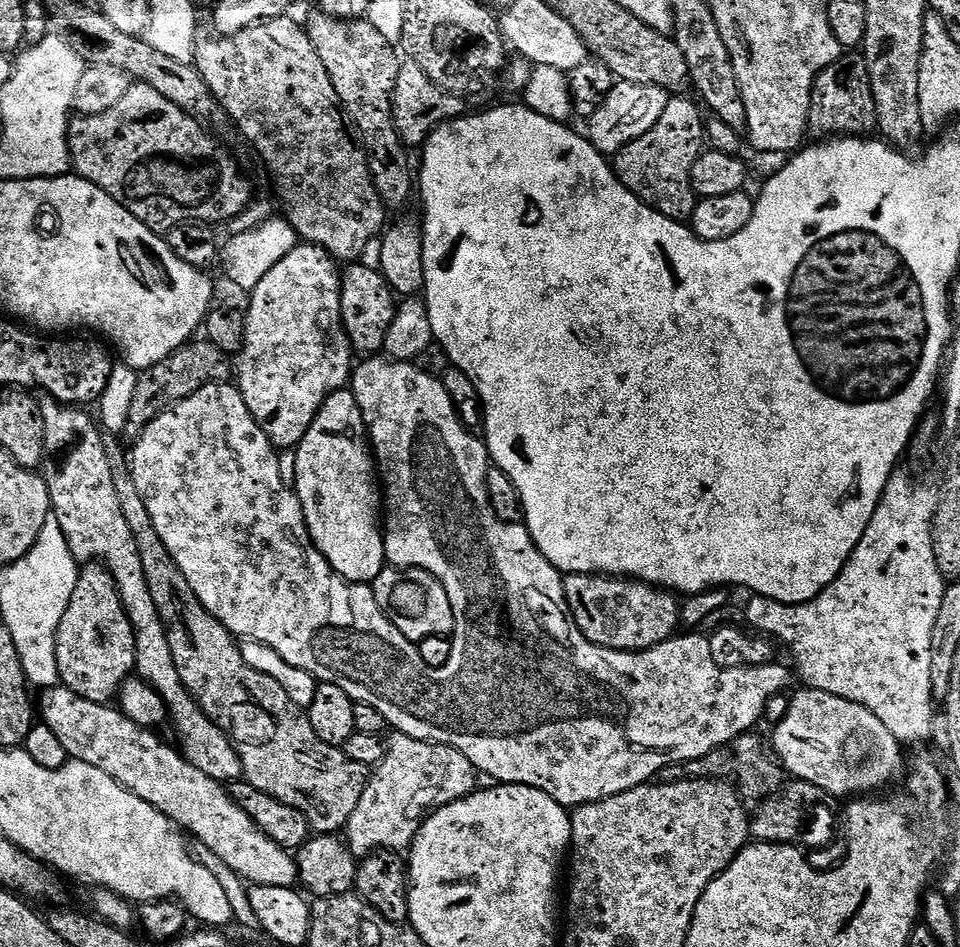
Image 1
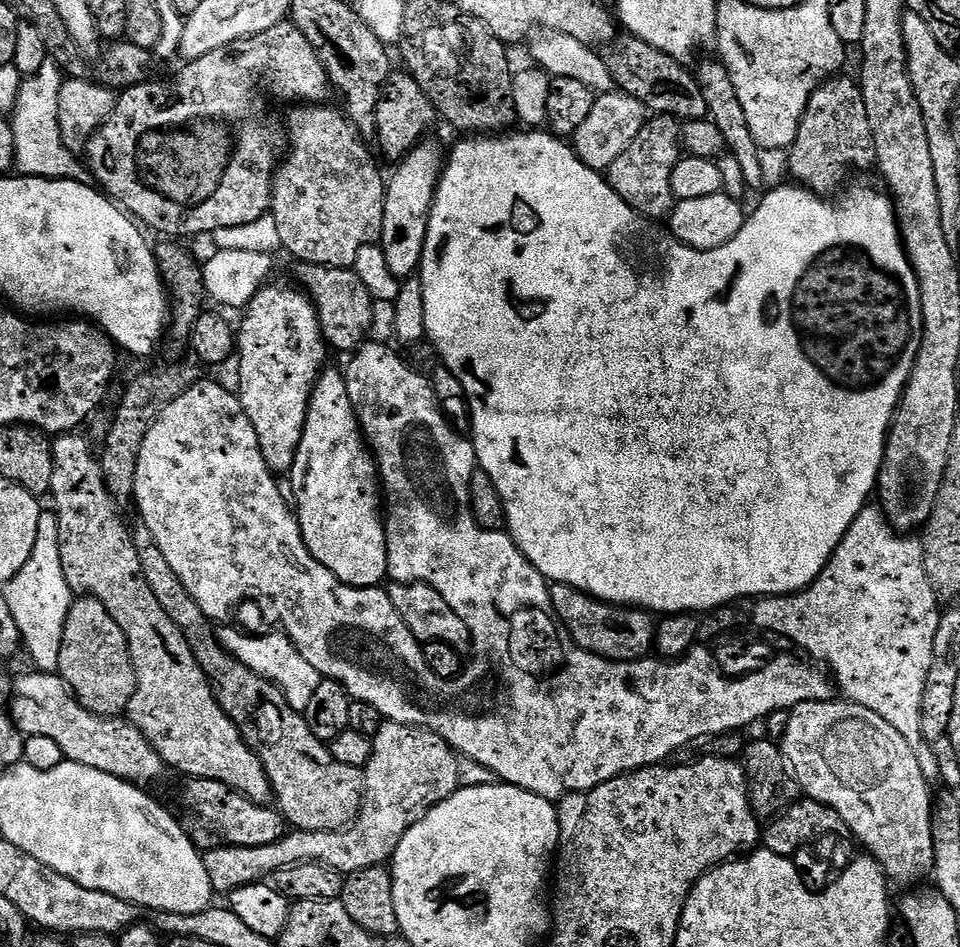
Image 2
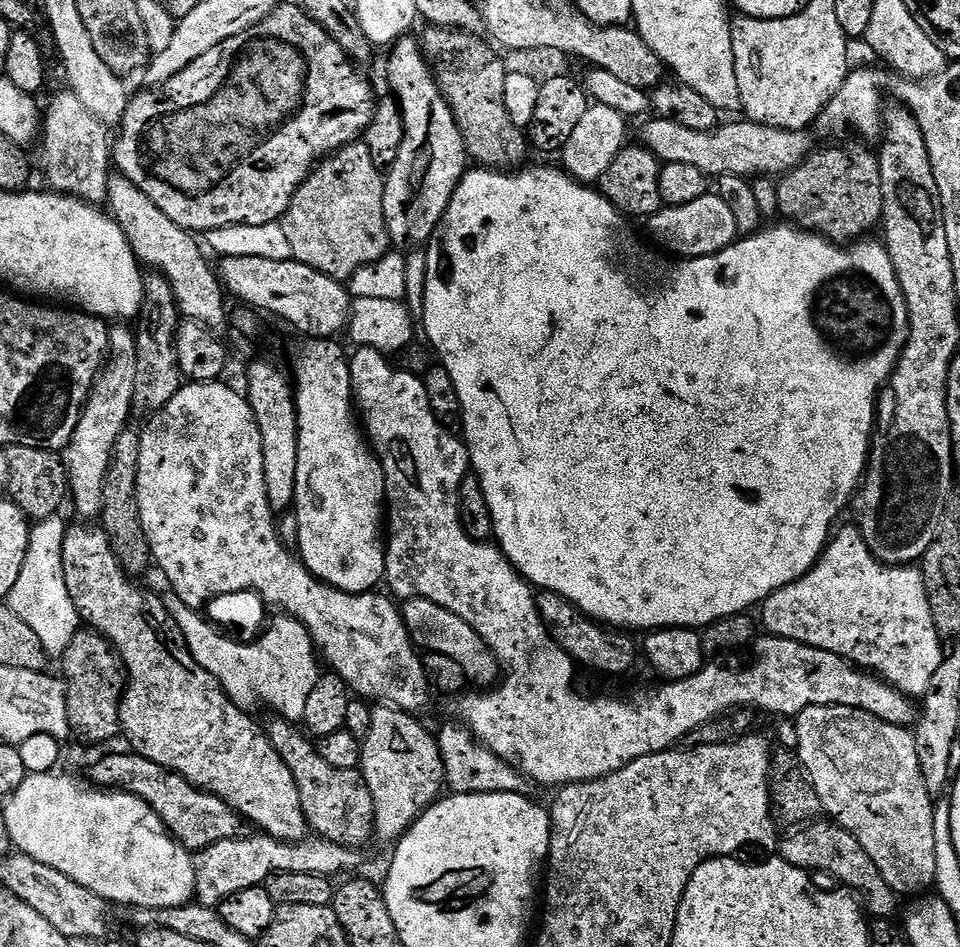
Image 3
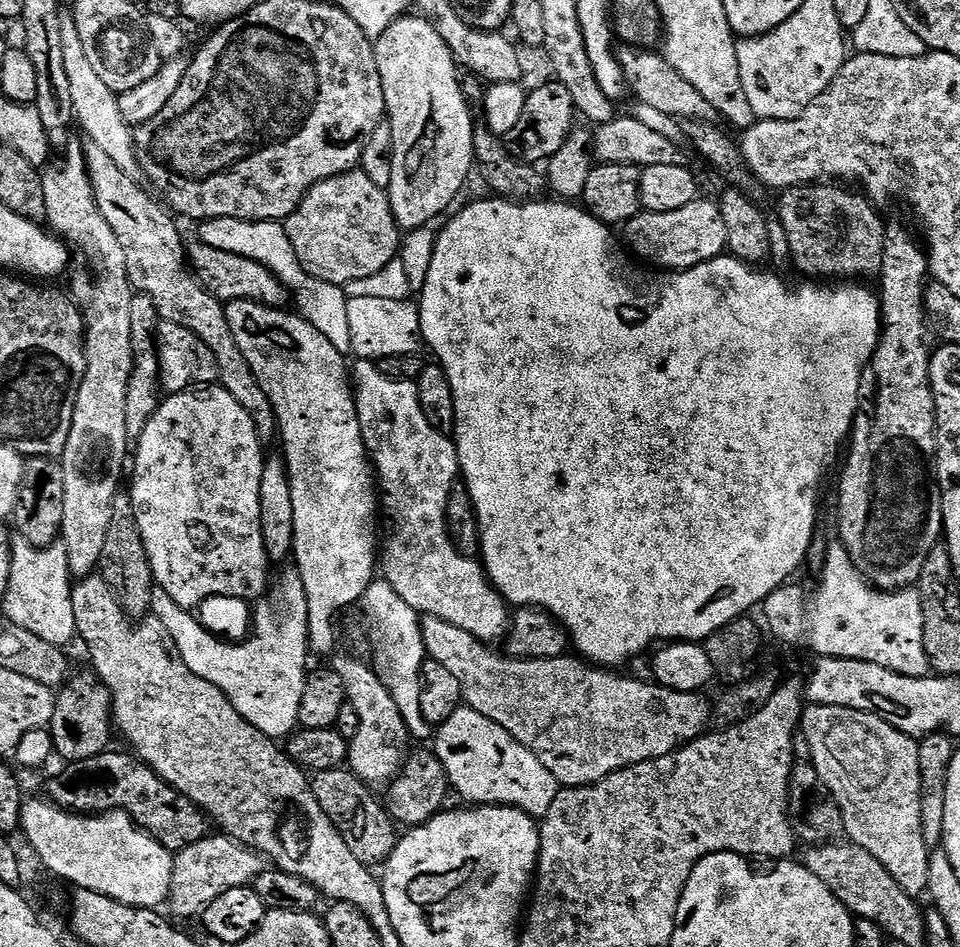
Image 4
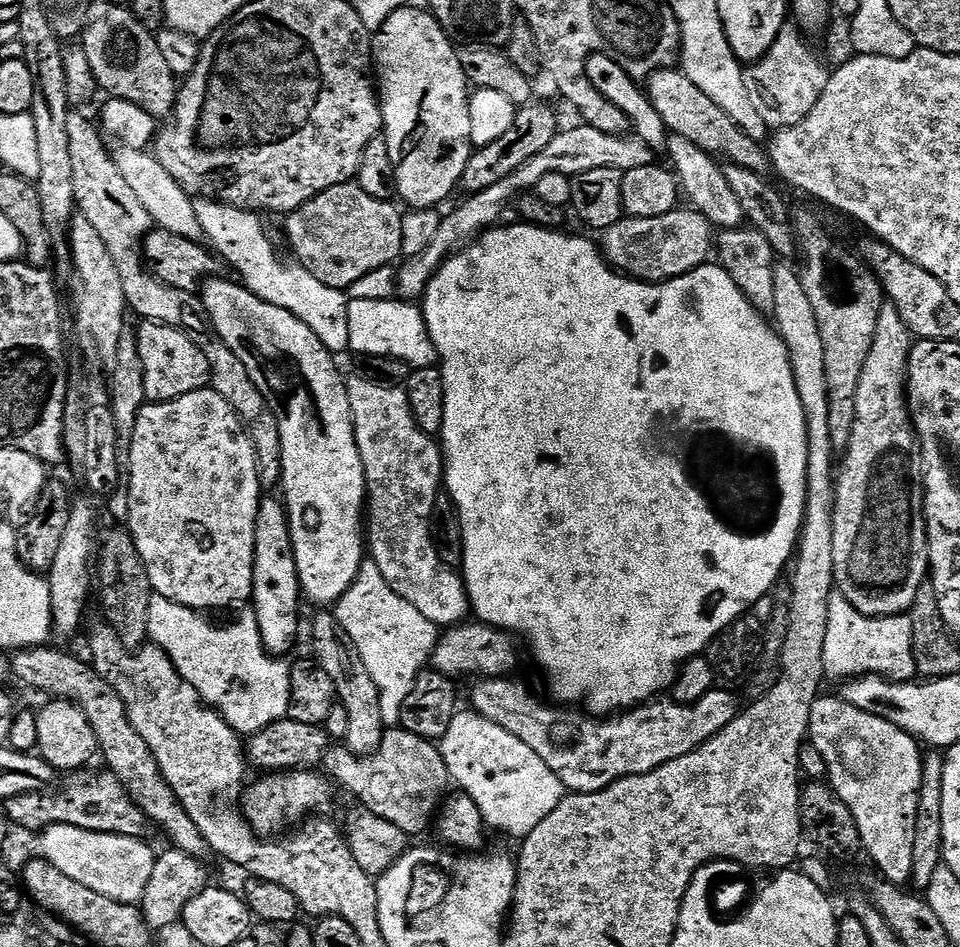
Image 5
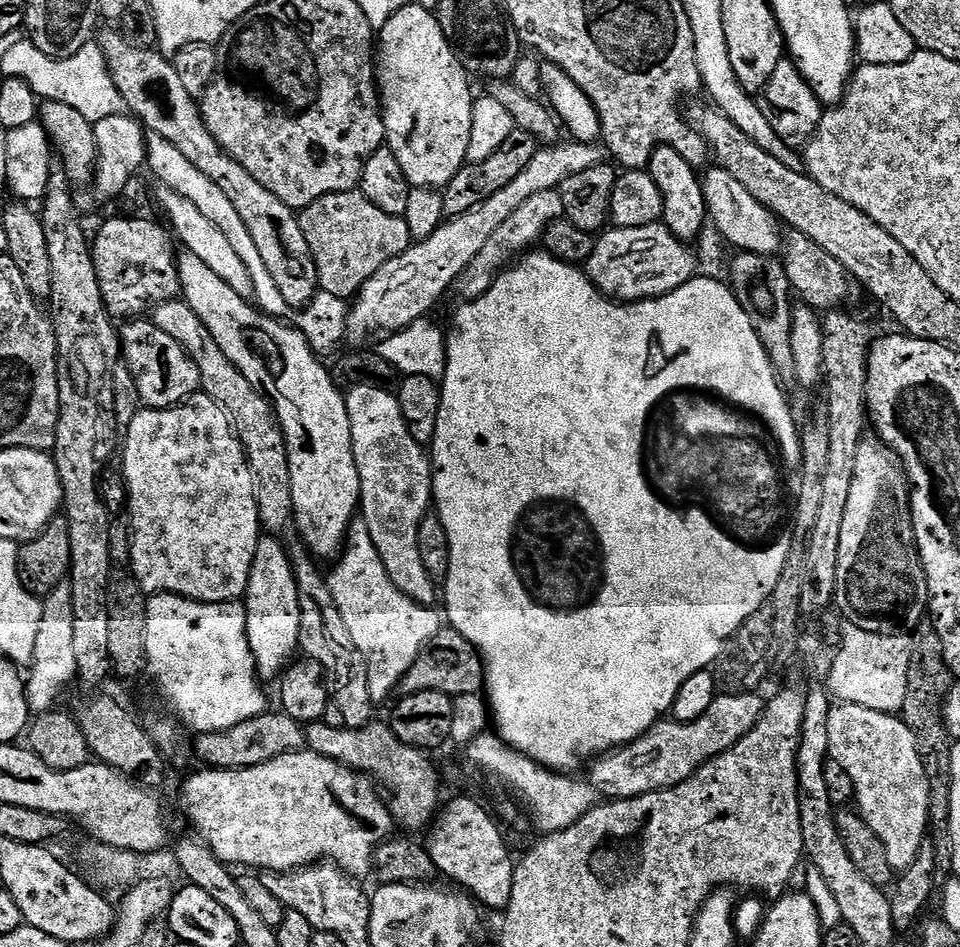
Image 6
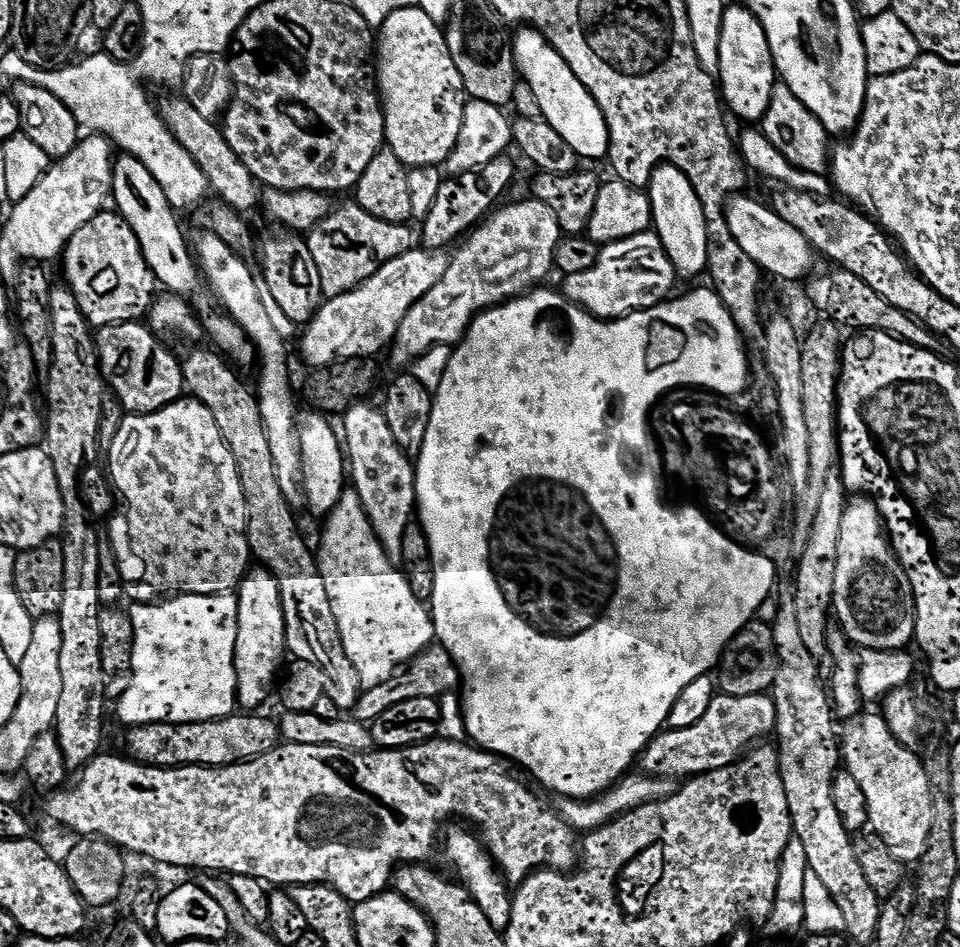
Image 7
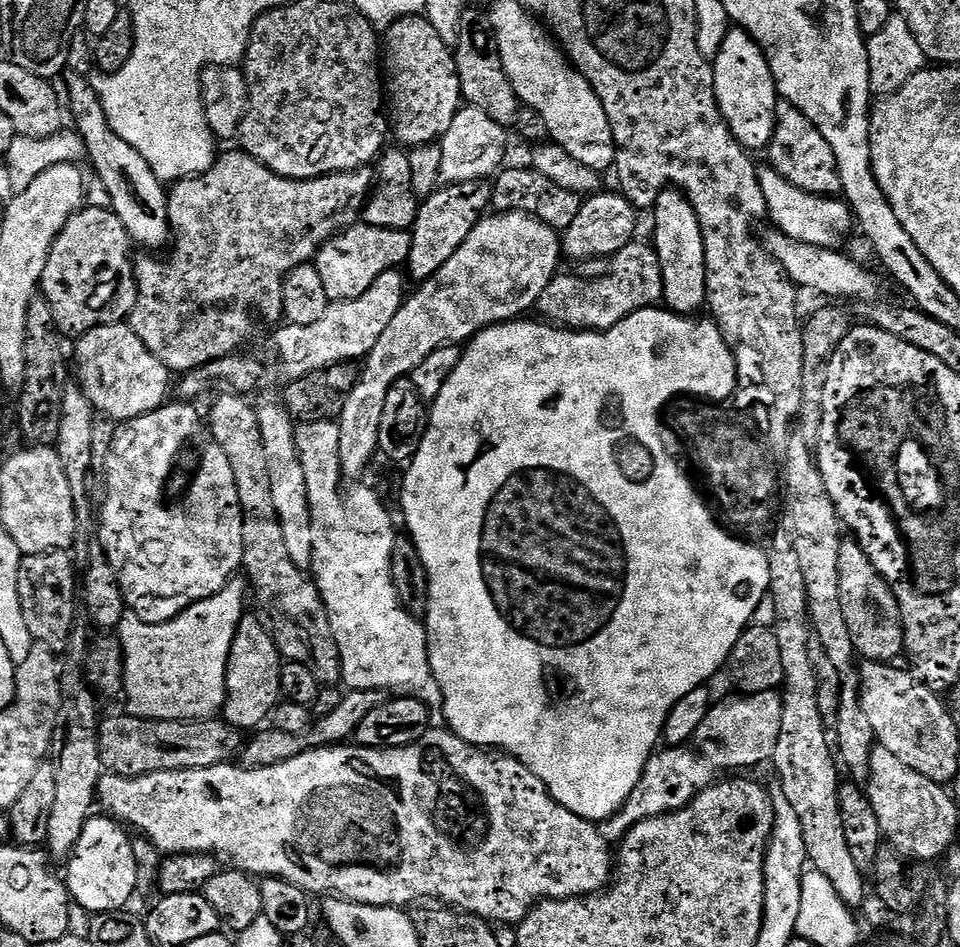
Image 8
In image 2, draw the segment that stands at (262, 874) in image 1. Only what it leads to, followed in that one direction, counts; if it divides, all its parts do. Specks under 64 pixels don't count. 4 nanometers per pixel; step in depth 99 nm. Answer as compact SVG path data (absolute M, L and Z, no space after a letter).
M32 670L29 676L17 675L10 692L10 715L18 730L25 737L54 738L54 742L62 746L65 760L102 770L137 786L149 786L166 772L164 759L133 724L124 718L99 716L86 710L78 703L72 689L60 675L39 670Z

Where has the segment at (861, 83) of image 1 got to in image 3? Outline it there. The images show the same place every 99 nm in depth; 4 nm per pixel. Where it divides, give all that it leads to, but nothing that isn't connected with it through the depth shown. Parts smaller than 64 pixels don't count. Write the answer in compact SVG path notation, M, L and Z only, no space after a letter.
M836 142L833 148L820 148L817 147L815 150L809 152L808 157L806 157L801 164L796 168L790 169L789 172L784 173L783 176L779 177L775 181L778 196L778 206L780 207L780 216L783 217L785 221L791 222L795 227L804 229L805 232L814 232L821 236L825 236L827 240L831 240L833 244L838 244L841 246L851 245L853 242L859 242L869 234L881 227L882 221L884 219L884 203L882 202L882 174L880 173L880 158L875 151L872 152L867 148L867 143L856 142L860 144L840 144L844 142Z

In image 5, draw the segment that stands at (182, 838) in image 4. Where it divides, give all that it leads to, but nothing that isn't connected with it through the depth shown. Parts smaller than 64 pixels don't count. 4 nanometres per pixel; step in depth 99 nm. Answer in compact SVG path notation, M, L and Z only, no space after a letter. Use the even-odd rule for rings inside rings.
M77 770L55 790L18 794L3 801L9 825L25 828L28 832L43 833L50 826L78 826L78 830L94 830L106 834L129 836L135 840L148 838L154 825L147 814L132 801L130 794L113 772ZM61 787L61 788L60 788ZM60 788L60 789L59 789ZM56 791L57 792L52 792Z

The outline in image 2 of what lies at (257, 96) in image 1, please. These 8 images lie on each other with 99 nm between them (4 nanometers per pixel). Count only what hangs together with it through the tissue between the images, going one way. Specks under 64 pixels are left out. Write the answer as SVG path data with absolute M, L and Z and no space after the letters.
M296 106L288 120L296 124L292 128L292 149L288 161L277 167L272 177L272 206L270 214L278 222L280 248L293 256L293 261L318 266L352 268L356 255L367 244L372 244L384 235L384 201L386 180L380 177L377 157L367 148L365 137L339 107Z

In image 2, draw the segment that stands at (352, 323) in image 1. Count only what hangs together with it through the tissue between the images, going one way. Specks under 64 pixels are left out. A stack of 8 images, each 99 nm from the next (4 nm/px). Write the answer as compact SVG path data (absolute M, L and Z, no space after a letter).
M297 263L296 276L306 289L307 295L316 306L318 322L329 349L355 353L361 344L369 339L374 318L374 295L364 285L362 277L352 268L335 268L317 264Z

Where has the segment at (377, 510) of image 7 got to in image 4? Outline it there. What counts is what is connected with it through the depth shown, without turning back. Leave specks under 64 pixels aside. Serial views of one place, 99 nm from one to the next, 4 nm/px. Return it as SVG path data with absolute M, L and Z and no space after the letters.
M357 359L355 363L356 368L354 364L350 376L354 381L356 413L364 449L368 451L378 481L378 504L383 519L384 516L388 519L388 537L385 540L383 537L380 546L380 572L383 579L390 582L398 596L421 615L442 618L485 642L503 639L510 623L507 601L492 587L483 563L458 554L446 526L446 498L450 498L450 490L458 483L460 476L453 437L434 430L434 426L426 422L426 414L422 414L418 390L413 381L392 380L382 374L371 360Z

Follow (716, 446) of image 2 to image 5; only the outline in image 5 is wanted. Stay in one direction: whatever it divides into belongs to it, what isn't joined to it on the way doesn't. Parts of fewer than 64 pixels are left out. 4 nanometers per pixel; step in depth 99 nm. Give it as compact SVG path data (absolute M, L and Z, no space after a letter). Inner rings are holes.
M527 222L515 223L509 228L493 226L487 232L481 232L467 246L453 252L441 264L439 270L432 275L428 289L424 291L422 297L424 321L436 347L438 367L444 379L444 389L446 390L446 414L438 437L444 454L442 484L446 489L446 495L451 498L452 504L456 507L456 513L460 516L460 533L464 547L462 577L464 588L468 593L468 602L471 604L471 611L474 616L476 614L475 619L479 623L489 624L492 628L502 628L505 631L514 634L518 632L525 636L528 639L528 648L532 651L533 658L540 663L541 670L548 675L548 684L552 687L553 694L564 703L561 705L580 706L576 704L580 704L584 700L585 706L588 707L585 709L589 713L616 714L621 710L631 710L659 697L663 693L660 692L663 688L664 691L671 689L676 675L683 668L684 663L701 655L717 634L745 615L760 598L769 595L773 591L771 588L775 586L776 579L780 576L780 571L784 567L784 571L789 567L800 538L800 528L804 525L807 486L806 415L803 414L802 401L798 396L798 390L795 389L794 374L791 372L791 362L788 360L788 352L783 339L775 327L761 313L757 312L755 306L746 298L746 294L742 294L742 290L738 290L738 286L734 286L734 278L730 278L730 274L726 274L726 270L720 267L719 263L702 264L693 272L687 272L673 280L659 282L633 280L631 276L617 272L604 259L603 251L598 247L597 241L595 244L594 241L583 240L580 236L567 236L567 231L564 230L540 228L536 224ZM662 418L664 420L674 418L674 422L678 422L680 428L720 428L720 432L728 432L728 436L732 436L732 440L741 440L743 444L749 444L751 448L768 448L768 452L772 452L772 456L776 456L776 468L780 468L780 488L784 488L784 508L780 508L780 520L776 520L776 528L772 528L772 532L768 532L768 536L760 536L760 540L740 540L740 533L732 536L730 532L724 532L724 528L720 528L720 524L716 524L716 520L712 520L712 512L708 512L708 504L704 504L704 500L700 500L700 496L696 496L696 492L692 492L688 480L684 480L684 468L680 468L680 464L676 464L673 456L667 456L664 452L656 452L656 443L654 443L652 432L656 432L656 424Z

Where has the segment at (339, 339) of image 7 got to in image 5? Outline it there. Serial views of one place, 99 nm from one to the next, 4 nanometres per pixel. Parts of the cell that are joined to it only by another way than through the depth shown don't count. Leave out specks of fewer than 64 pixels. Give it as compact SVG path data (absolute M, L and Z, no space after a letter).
M580 122L577 128L568 128L565 132L564 129L557 131L556 137L552 139L550 146L546 146L546 150L534 154L530 162L514 170L514 174L502 178L502 182L494 182L494 186L486 190L471 193L465 204L458 205L449 216L445 215L441 219L438 234L434 237L432 245L422 254L413 256L404 262L408 264L399 265L400 273L396 276L396 284L400 287L399 295L409 302L419 301L424 291L428 289L432 275L439 270L441 264L461 246L475 240L481 232L487 232L489 228L499 225L503 221L500 219L503 218L504 211L511 204L513 207L517 198L535 189L536 184L542 182L542 178L546 178L546 174L562 174L575 178L586 174L586 170L602 170L603 168L626 173L630 170L638 170L638 166L653 163L653 160L654 153L650 145L635 134L622 136L602 134L602 130L590 126L587 122Z

